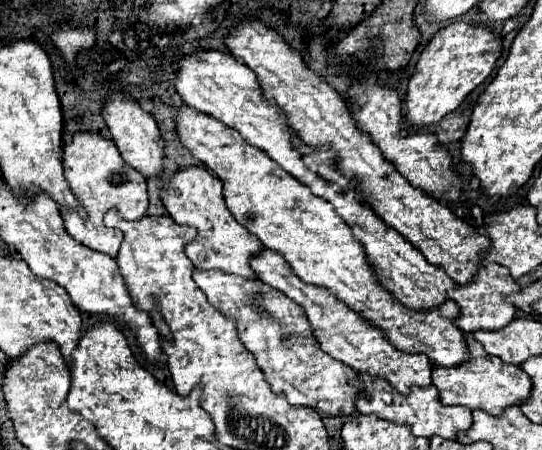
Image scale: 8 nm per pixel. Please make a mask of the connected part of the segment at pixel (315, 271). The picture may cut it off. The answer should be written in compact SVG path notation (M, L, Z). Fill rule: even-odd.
M184 107L176 113L176 125L182 145L224 183L224 199L234 219L258 237L266 249L280 253L298 279L330 291L370 325L378 327L404 353L422 353L432 365L440 367L458 367L468 361L466 335L454 323L460 317L460 307L452 299L430 311L406 309L376 283L362 245L328 201L316 197L262 149L250 147L234 129L228 129L218 119Z

